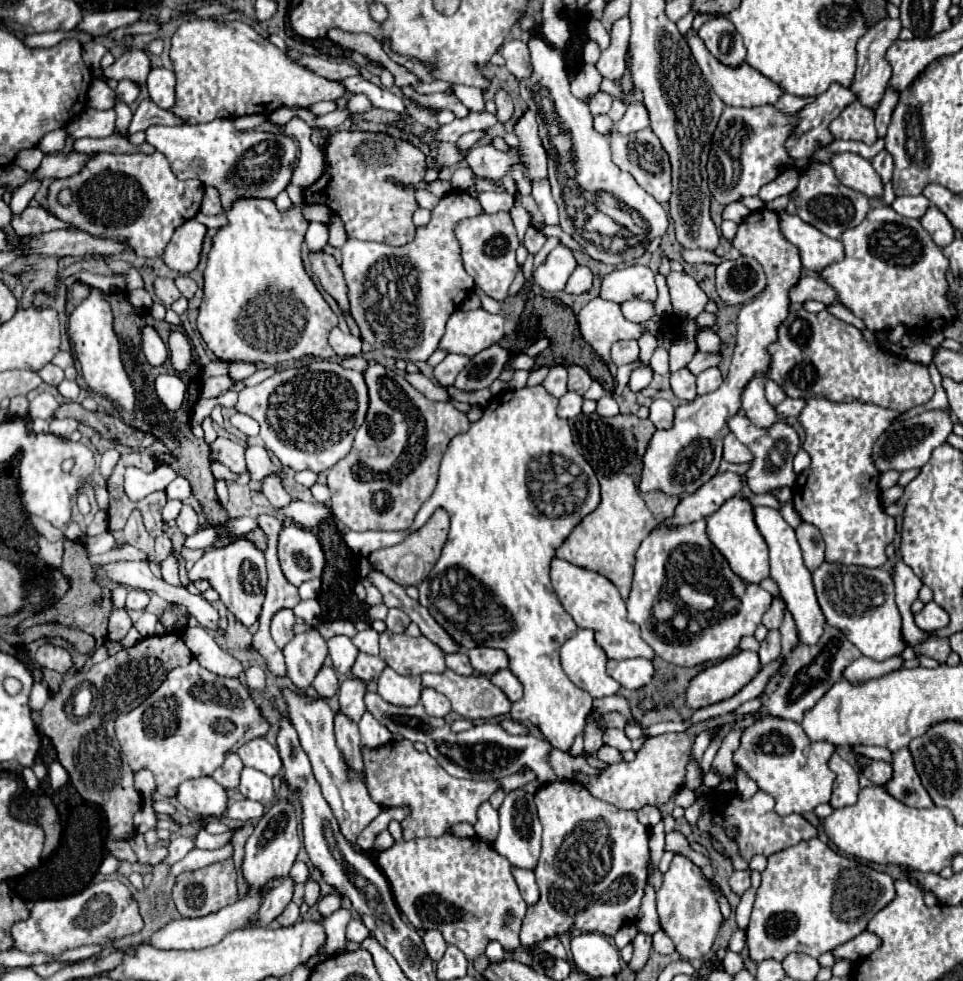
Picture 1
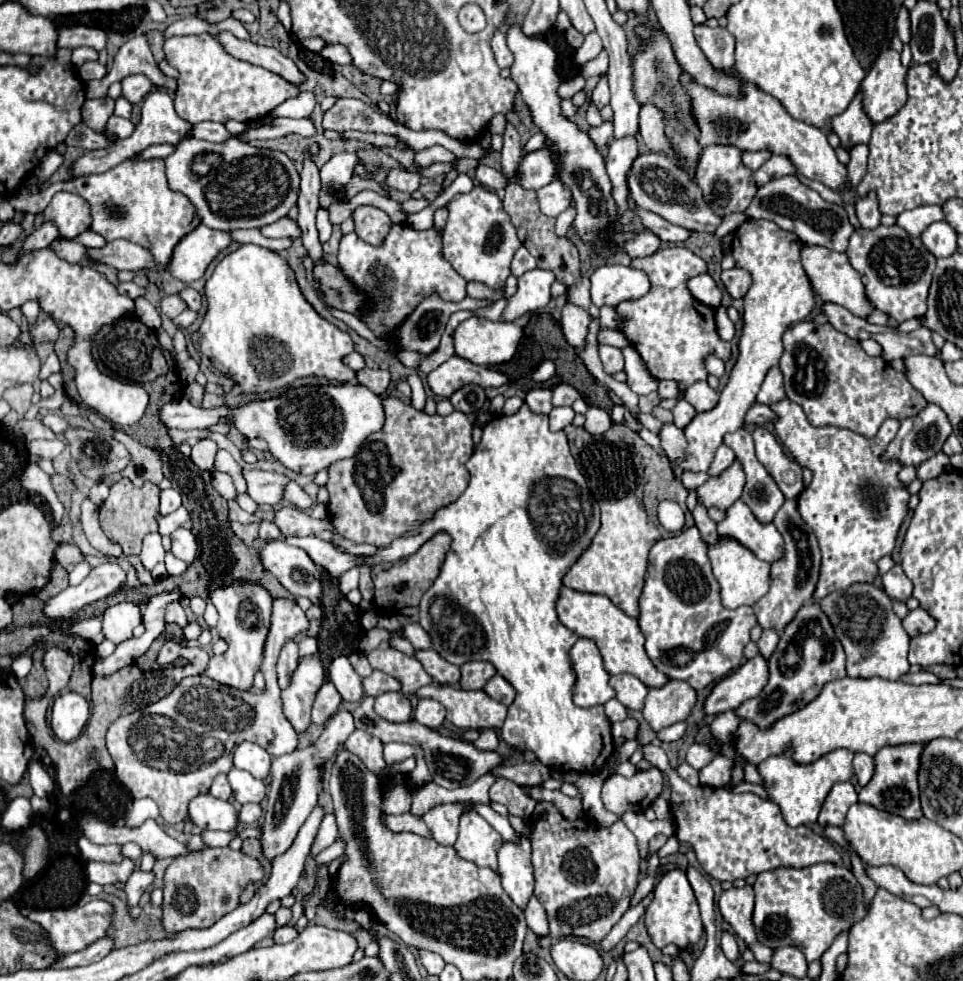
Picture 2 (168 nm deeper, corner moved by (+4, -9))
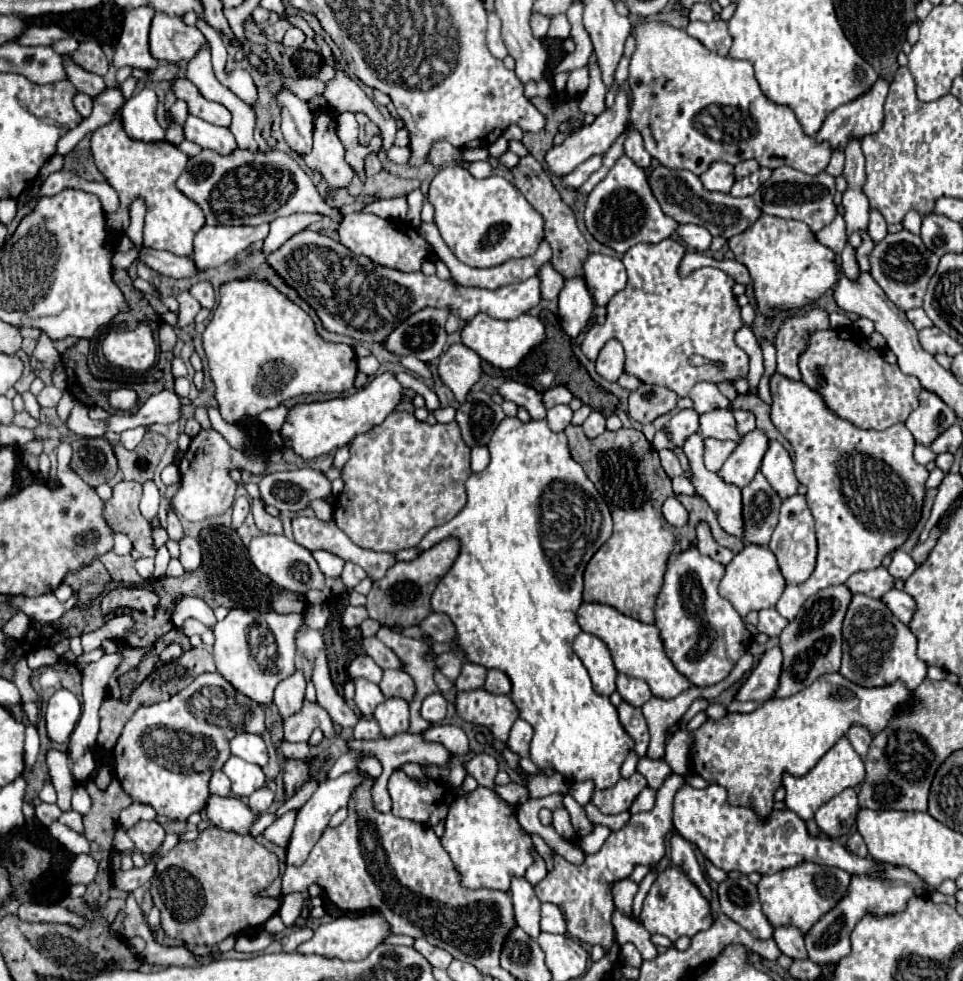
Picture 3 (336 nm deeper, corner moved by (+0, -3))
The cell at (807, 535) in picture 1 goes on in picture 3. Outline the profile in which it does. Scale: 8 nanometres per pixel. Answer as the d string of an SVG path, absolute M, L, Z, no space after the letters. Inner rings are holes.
M793 495L783 501L779 511L779 523L773 531L773 539L769 543L769 549L777 557L779 569L787 581L787 585L803 583L815 569L817 559L817 541L815 541L815 527L813 527L813 515L807 509L803 495Z

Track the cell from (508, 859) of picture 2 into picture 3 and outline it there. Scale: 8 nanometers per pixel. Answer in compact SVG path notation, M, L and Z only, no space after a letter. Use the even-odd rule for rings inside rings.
M513 879L511 883L511 897L513 897L513 913L517 925L531 937L537 939L539 931L539 905L541 901L535 897L533 887L527 879Z

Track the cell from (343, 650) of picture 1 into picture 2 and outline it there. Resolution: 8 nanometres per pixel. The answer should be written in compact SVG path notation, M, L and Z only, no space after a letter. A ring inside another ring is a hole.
M339 655L333 659L333 663L329 667L329 679L333 681L333 685L337 687L337 691L341 693L341 697L345 701L351 701L351 703L361 701L361 697L363 697L361 677L351 667L351 663L345 655Z

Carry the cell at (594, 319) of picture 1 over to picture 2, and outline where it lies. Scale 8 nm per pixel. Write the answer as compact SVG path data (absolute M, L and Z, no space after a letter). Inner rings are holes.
M567 303L563 307L561 329L563 329L567 343L571 343L575 349L579 349L579 347L583 347L583 343L587 343L589 325L591 325L591 315L587 315L587 311L583 311L581 307L577 307L573 303Z

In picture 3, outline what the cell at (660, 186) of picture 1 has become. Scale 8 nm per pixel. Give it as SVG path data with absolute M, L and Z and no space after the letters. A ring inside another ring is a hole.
M661 165L661 167L651 169L649 185L651 185L653 195L657 197L657 201L661 203L661 207L663 207L663 211L667 215L671 215L677 223L701 225L713 237L731 239L733 235L739 235L739 233L747 231L763 215L763 211L757 205L753 207L753 199L751 197L735 199L731 195L705 191L701 179L695 173L691 173L691 171L673 171L673 169L667 169L667 167Z

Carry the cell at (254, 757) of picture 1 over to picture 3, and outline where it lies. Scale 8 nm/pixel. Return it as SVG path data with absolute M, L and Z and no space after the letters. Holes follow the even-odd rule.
M251 733L235 735L231 739L231 755L237 755L259 767L267 765L267 747L261 735L251 735Z

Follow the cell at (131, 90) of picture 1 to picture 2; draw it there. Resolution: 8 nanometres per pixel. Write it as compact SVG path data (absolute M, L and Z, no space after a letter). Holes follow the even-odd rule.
M131 75L131 77L125 77L121 81L123 85L123 91L121 91L121 97L125 97L129 103L139 103L143 101L143 97L151 91L153 83L145 77L145 75Z

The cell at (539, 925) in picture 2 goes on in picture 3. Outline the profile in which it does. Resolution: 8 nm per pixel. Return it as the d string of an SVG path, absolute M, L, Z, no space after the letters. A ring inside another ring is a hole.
M543 903L541 905L541 931L547 933L557 933L557 935L565 935L567 933L567 925L563 919L563 913L557 905L551 903Z

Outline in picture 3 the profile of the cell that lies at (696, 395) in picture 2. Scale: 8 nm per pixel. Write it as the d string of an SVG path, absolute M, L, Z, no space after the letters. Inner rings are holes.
M697 383L691 389L689 395L695 403L695 411L697 413L707 413L707 411L715 411L715 409L727 409L729 401L727 397L719 391L717 385L713 383Z

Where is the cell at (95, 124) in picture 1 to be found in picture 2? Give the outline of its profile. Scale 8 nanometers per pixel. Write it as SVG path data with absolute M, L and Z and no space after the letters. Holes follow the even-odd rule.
M115 115L107 121L107 127L105 127L105 131L111 133L111 135L115 135L117 139L125 139L125 137L129 137L129 135L133 133L133 129L135 129L135 125L133 125L129 119L115 117Z

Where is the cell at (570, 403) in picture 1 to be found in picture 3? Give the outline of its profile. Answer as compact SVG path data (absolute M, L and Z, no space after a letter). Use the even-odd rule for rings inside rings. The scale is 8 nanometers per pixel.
M557 405L547 411L547 423L555 433L565 431L565 427L571 423L571 417L573 417L573 411L569 409L569 405Z

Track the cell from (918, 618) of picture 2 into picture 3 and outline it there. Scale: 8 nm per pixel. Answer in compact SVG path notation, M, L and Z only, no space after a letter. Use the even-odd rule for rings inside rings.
M891 589L887 591L881 601L893 611L893 615L901 621L901 623L909 623L913 613L915 613L915 601L911 595L907 595L905 591L899 589Z

